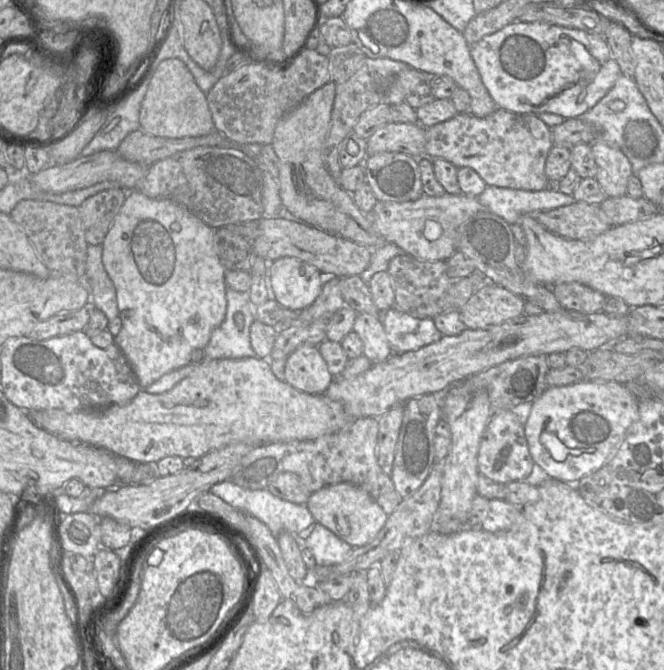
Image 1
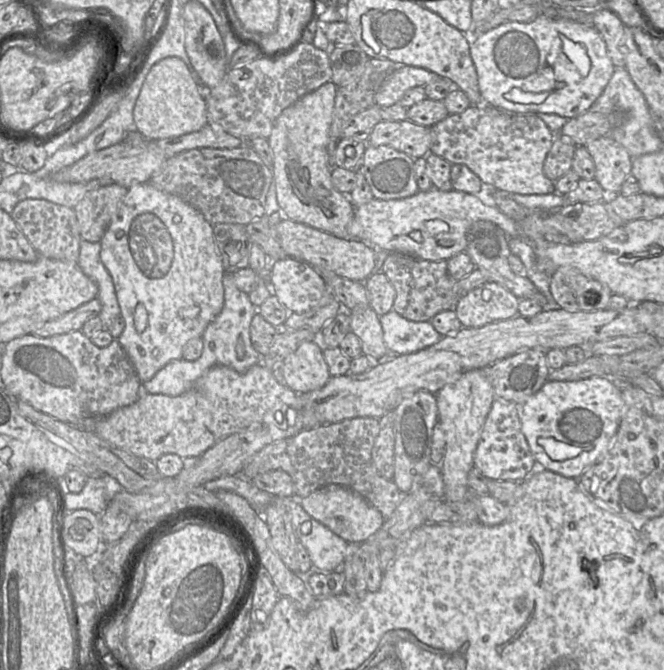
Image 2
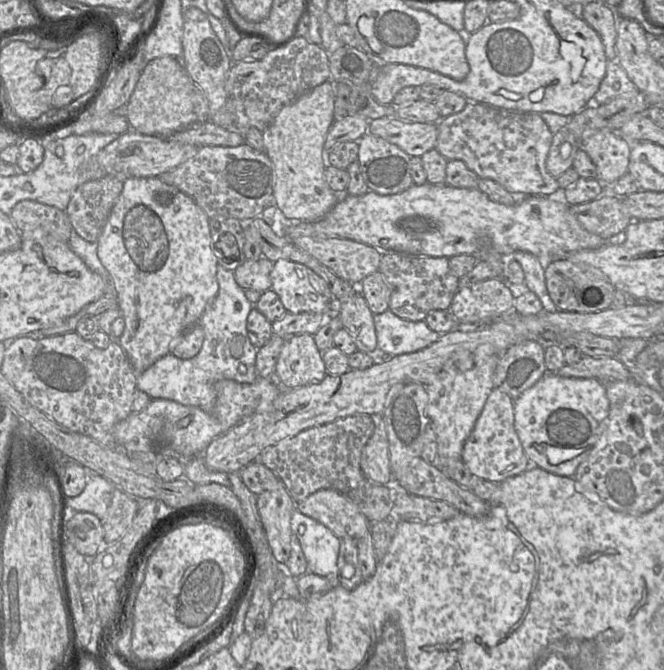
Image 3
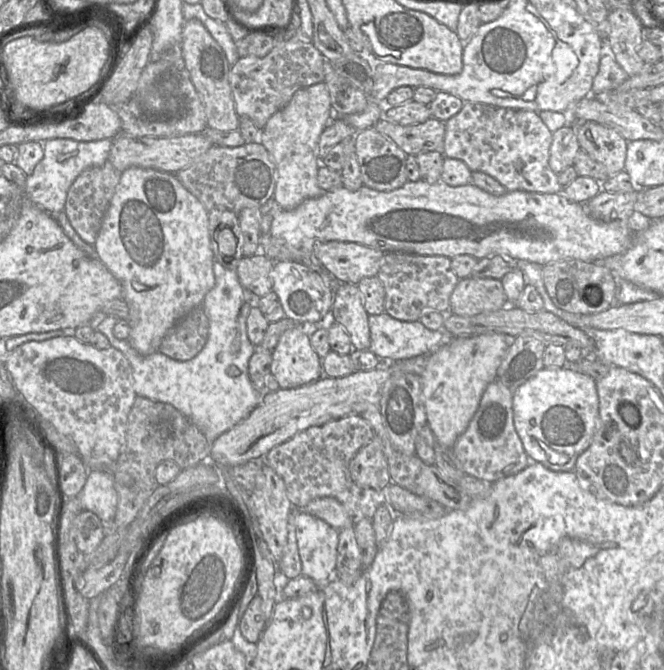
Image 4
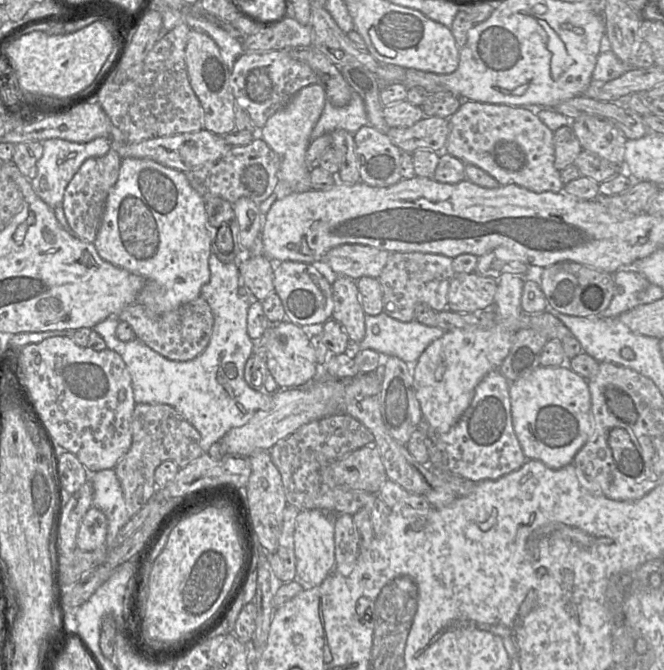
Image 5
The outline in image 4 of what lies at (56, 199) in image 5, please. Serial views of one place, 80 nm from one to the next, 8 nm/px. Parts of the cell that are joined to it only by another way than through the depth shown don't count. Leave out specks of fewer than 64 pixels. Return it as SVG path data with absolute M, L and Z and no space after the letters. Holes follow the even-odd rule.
M54 138L43 142L44 156L34 171L26 178L26 198L55 216L64 211L67 192L75 179L86 169L99 167L108 160L113 139L76 141L68 138Z

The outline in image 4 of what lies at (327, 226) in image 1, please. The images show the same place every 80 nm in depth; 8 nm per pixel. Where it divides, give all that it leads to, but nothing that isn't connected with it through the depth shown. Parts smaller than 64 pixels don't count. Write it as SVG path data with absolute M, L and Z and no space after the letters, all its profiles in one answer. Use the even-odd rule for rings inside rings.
M322 81L297 90L290 101L274 113L260 131L259 142L267 149L276 166L273 198L282 209L295 209L304 200L326 192L317 182L318 169L321 165L318 142L333 115L330 93L326 83Z

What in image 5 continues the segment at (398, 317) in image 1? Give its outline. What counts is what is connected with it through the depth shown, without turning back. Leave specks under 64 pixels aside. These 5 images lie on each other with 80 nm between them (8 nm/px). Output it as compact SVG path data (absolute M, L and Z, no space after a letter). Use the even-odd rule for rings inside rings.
M386 313L365 316L366 334L364 339L356 344L351 344L351 351L372 349L379 352L383 358L395 356L408 364L415 363L425 349L435 340L441 338L445 331L438 327L426 326L415 319L411 322L401 322Z

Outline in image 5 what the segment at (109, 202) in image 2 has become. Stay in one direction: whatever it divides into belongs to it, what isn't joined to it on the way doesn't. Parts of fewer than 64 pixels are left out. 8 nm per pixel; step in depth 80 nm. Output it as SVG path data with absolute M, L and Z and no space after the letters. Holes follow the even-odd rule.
M113 148L102 157L88 158L65 189L62 207L66 219L74 235L83 241L94 243L96 239L108 194L118 180L121 160Z

